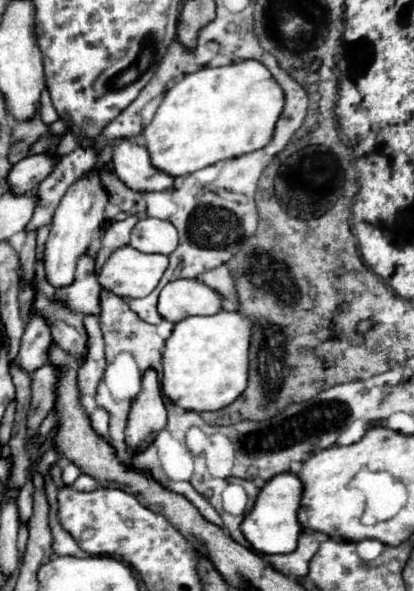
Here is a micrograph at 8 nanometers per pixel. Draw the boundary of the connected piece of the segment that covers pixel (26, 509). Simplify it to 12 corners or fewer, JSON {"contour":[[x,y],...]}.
{"contour":[[27,479],[17,497],[21,521],[33,513],[33,481]]}

